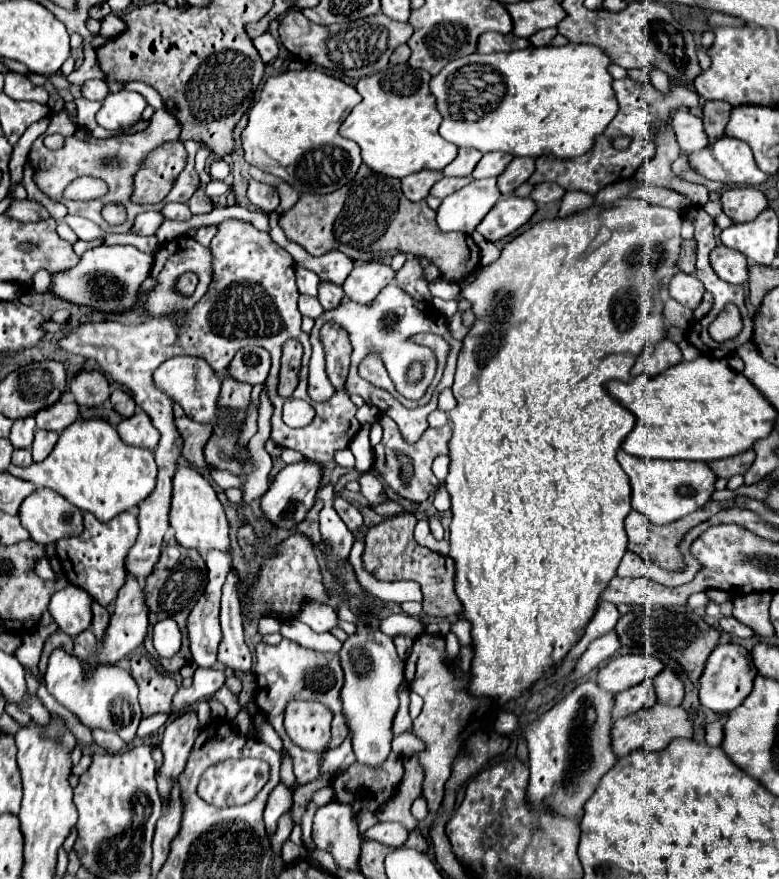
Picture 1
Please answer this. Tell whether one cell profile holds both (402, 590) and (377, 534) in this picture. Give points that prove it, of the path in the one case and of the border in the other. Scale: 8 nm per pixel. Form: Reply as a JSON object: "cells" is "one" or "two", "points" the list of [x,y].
{"cells":"two","points":[[363,536],[365,538],[365,549],[362,561],[365,570],[370,572],[374,579],[380,581],[417,582],[422,592],[421,603]]}

